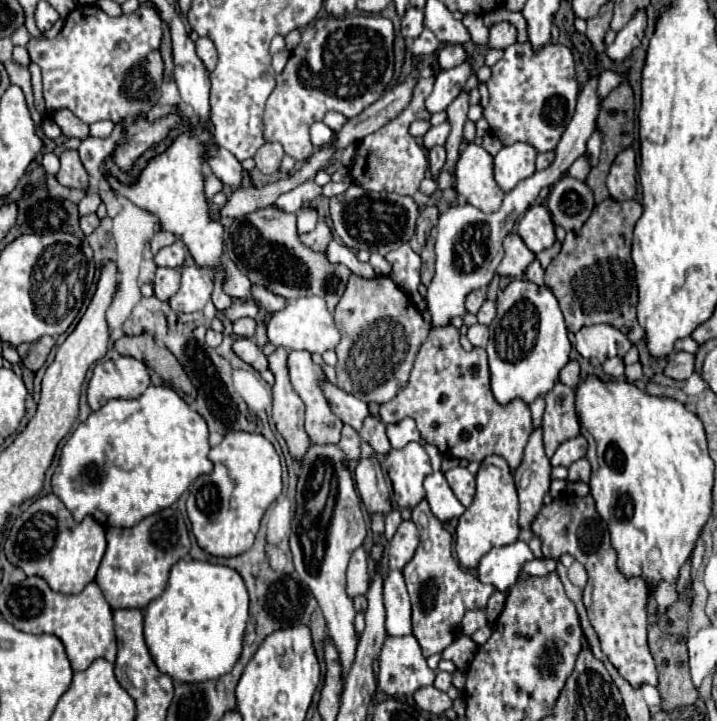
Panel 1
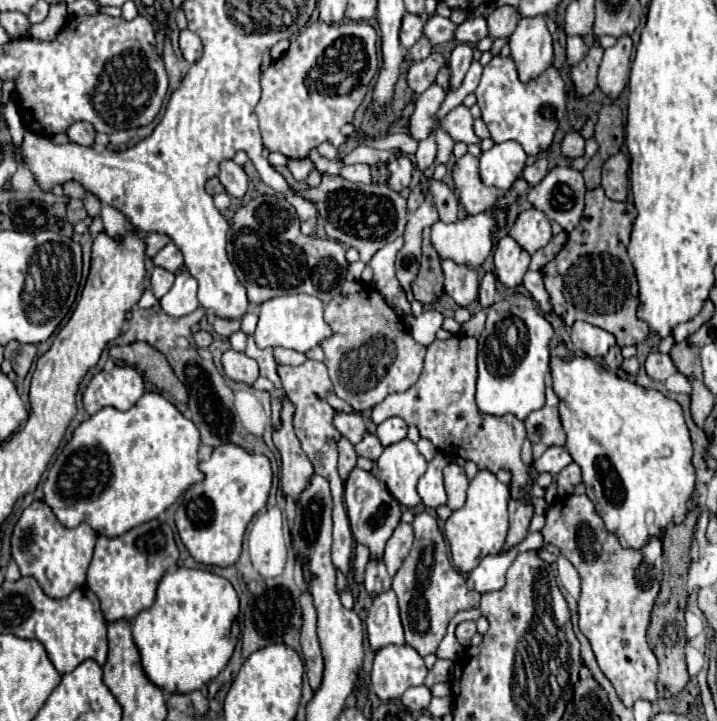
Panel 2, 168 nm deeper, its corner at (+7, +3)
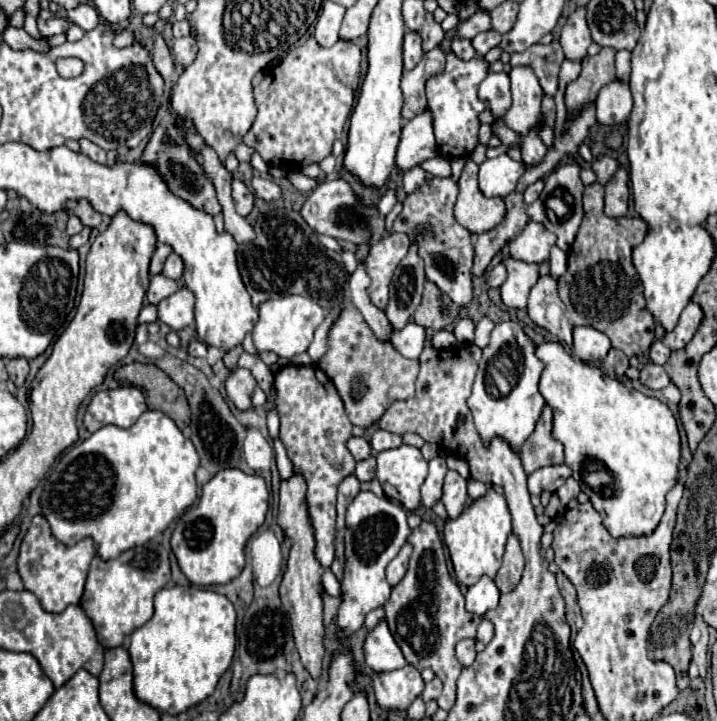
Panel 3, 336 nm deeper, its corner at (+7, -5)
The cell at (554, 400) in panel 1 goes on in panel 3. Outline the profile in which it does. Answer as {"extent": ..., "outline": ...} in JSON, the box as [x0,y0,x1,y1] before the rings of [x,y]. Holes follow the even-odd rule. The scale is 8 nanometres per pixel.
{"extent":[521,405,563,473],"outline":[[[545,405],[535,431],[527,437],[527,441],[521,447],[525,473],[533,473],[535,469],[545,465],[563,463],[563,445],[561,441],[555,441],[551,429],[553,429],[553,409]]]}

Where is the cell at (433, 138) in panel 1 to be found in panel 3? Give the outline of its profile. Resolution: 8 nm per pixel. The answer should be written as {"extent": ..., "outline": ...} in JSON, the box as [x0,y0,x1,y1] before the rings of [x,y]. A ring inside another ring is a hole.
{"extent":[403,167,427,193],"outline":[[[413,167],[413,169],[409,169],[409,171],[405,173],[405,177],[403,177],[403,189],[405,189],[407,193],[419,189],[419,187],[425,183],[425,179],[427,179],[425,175],[427,175],[427,171],[421,169],[421,167]]]}

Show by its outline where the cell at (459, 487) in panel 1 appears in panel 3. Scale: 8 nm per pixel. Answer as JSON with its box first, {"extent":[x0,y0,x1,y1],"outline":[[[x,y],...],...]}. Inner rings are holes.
{"extent":[441,471,467,519],"outline":[[[449,471],[443,483],[443,497],[441,497],[447,513],[451,519],[459,517],[465,501],[467,501],[467,483],[457,471]]]}

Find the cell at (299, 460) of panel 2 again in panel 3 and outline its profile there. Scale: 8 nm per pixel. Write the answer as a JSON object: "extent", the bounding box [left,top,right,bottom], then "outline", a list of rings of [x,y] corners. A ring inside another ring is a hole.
{"extent":[277,473,325,679],"outline":[[[293,473],[289,479],[281,481],[281,501],[279,501],[279,515],[277,523],[283,527],[285,535],[293,539],[293,547],[289,551],[289,561],[287,561],[287,571],[281,581],[281,603],[285,609],[289,609],[291,617],[291,627],[293,627],[293,637],[297,651],[301,655],[303,667],[311,673],[313,679],[319,679],[321,675],[321,663],[325,655],[323,647],[323,637],[325,637],[325,627],[323,627],[323,567],[315,557],[315,531],[311,525],[309,517],[309,507],[307,507],[307,483],[301,473]]]}

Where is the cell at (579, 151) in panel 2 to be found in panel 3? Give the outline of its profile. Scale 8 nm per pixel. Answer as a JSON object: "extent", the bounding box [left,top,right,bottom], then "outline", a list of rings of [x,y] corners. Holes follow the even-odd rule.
{"extent":[593,156,618,185],"outline":[[[603,156],[599,158],[599,161],[593,163],[593,171],[595,171],[595,175],[599,177],[599,183],[602,185],[605,185],[609,179],[611,179],[618,167],[618,162],[609,156]],[[609,163],[611,163],[611,165],[609,165]]]}

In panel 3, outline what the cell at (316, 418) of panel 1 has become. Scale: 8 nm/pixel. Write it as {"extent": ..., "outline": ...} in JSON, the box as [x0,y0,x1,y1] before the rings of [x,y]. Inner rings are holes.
{"extent":[275,365,355,567],"outline":[[[285,365],[275,373],[275,389],[277,411],[281,417],[281,441],[293,461],[293,469],[301,471],[307,479],[307,505],[317,541],[315,557],[323,567],[329,567],[335,559],[337,485],[343,477],[355,471],[355,459],[345,447],[353,425],[347,419],[335,385],[319,367]]]}

